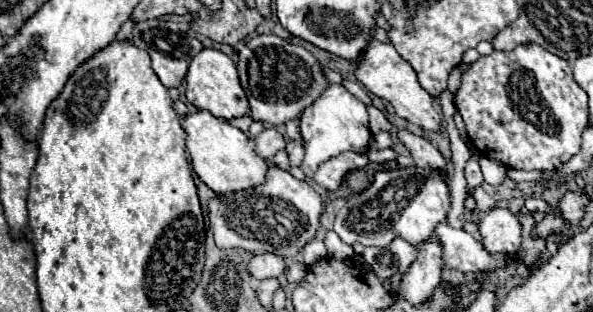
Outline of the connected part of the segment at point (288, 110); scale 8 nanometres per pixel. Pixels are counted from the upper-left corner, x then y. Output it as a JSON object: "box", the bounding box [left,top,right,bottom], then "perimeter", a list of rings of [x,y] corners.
{"box":[247,35,329,127],"perimeter":[[[257,35],[247,39],[247,47],[255,53],[259,69],[249,69],[249,105],[251,117],[273,127],[283,125],[291,119],[299,119],[303,109],[313,105],[323,91],[329,87],[329,81],[323,73],[323,67],[311,51],[301,45],[293,45],[277,35]]]}

